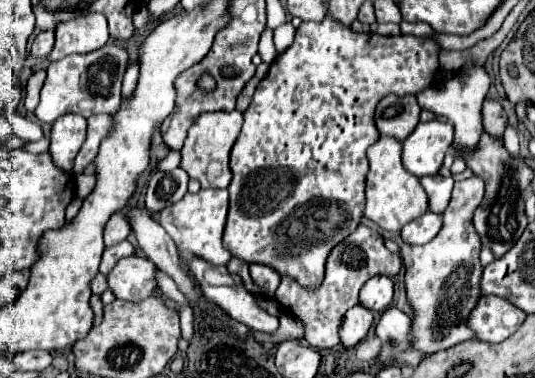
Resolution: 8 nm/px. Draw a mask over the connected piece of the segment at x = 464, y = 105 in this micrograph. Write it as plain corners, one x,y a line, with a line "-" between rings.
467,67
469,73
463,77
455,77
451,79
451,83
447,83
447,87
443,87
443,91
435,91
435,87
428,87
419,91
416,97
419,99
419,105
423,109
433,111
435,115
443,115
447,117
454,127
454,139
452,148
454,149
454,162
451,167
451,173
461,173
467,167
467,152
476,149
481,135
483,135
483,117
481,117
481,105
485,101
485,95
489,91
491,79
485,73
483,67

